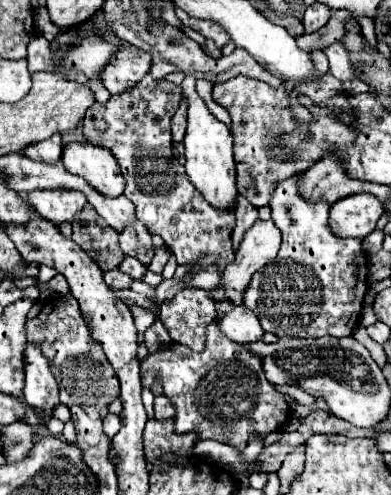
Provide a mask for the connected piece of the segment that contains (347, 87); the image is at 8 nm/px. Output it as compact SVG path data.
M353 79L349 83L343 83L343 91L348 95L366 93L369 90L370 87L360 79Z

